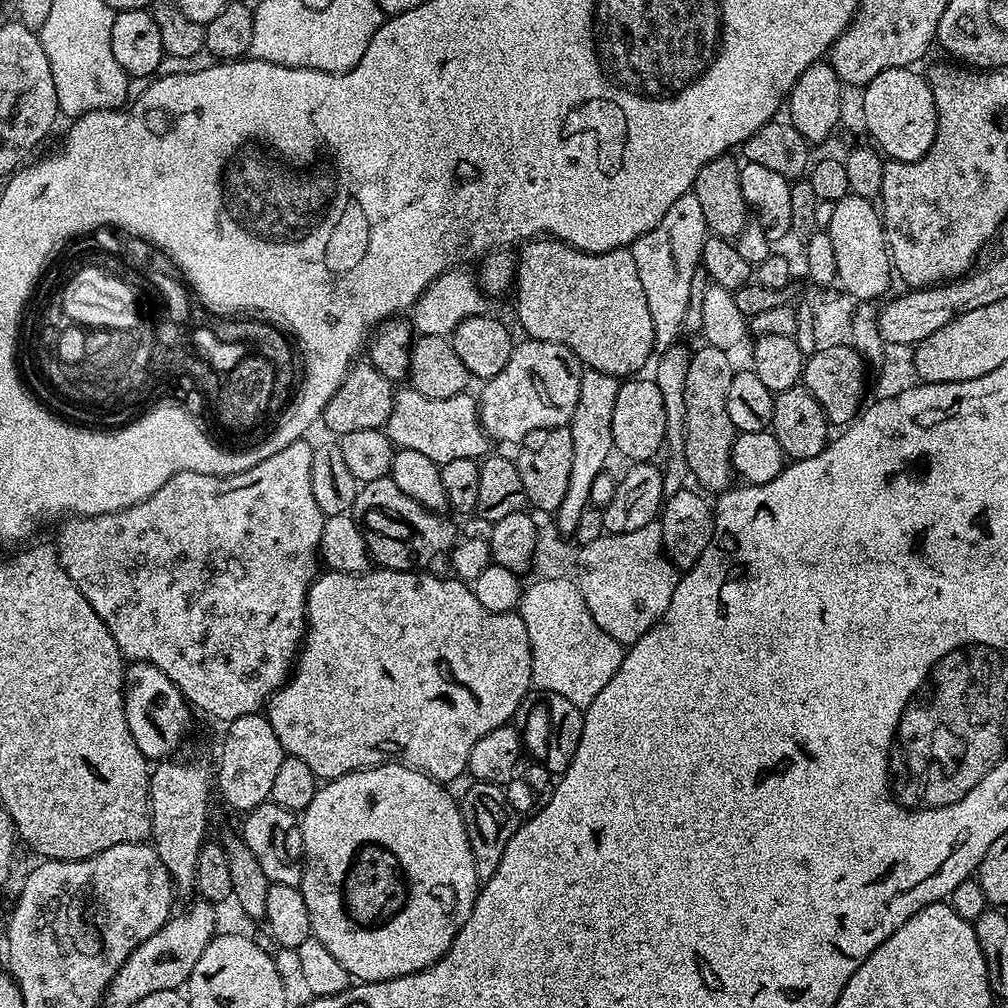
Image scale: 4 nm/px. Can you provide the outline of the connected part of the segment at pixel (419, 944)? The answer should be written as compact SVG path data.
M380 762L370 768L362 768L339 776L336 780L321 783L316 789L310 806L306 806L300 820L300 833L304 843L304 858L302 861L302 875L299 890L306 898L306 910L310 914L312 936L342 966L348 971L349 977L360 982L378 982L379 980L393 980L406 974L421 972L438 962L450 950L454 938L466 926L466 918L470 918L470 910L476 901L478 881L474 870L474 854L470 850L470 842L466 838L466 826L460 813L457 797L447 792L441 781L433 780L425 772L417 768L407 768L399 762Z

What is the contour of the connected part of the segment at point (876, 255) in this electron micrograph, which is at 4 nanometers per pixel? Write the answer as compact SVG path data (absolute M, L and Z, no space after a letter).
M852 193L835 201L831 208L826 231L830 234L837 261L837 283L843 293L850 295L856 302L874 302L872 300L880 297L889 288L891 280L894 280L883 219L873 201Z

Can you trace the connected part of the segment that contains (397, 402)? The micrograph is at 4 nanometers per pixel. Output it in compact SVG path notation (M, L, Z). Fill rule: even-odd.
M411 386L397 391L386 431L397 449L418 450L434 463L454 462L454 458L479 461L489 455L490 437L480 424L480 410L475 395L462 391L450 398L428 398Z

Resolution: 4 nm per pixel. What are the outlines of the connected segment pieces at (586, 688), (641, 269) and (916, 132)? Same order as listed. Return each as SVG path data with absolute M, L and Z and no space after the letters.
M535 579L521 593L518 611L531 644L533 685L587 708L624 660L625 647L594 622L579 585L568 579Z
M691 191L662 217L662 222L646 234L642 234L630 246L634 266L638 266L638 279L646 293L646 306L650 306L650 322L654 322L656 348L665 350L677 343L680 331L686 328L686 308L689 301L690 282L696 268L701 267L700 255L704 241L710 233L706 218L702 218L702 206L695 192Z
M911 67L882 70L878 78L863 85L864 124L873 136L875 147L888 160L915 162L921 160L936 137L936 103L927 79Z

